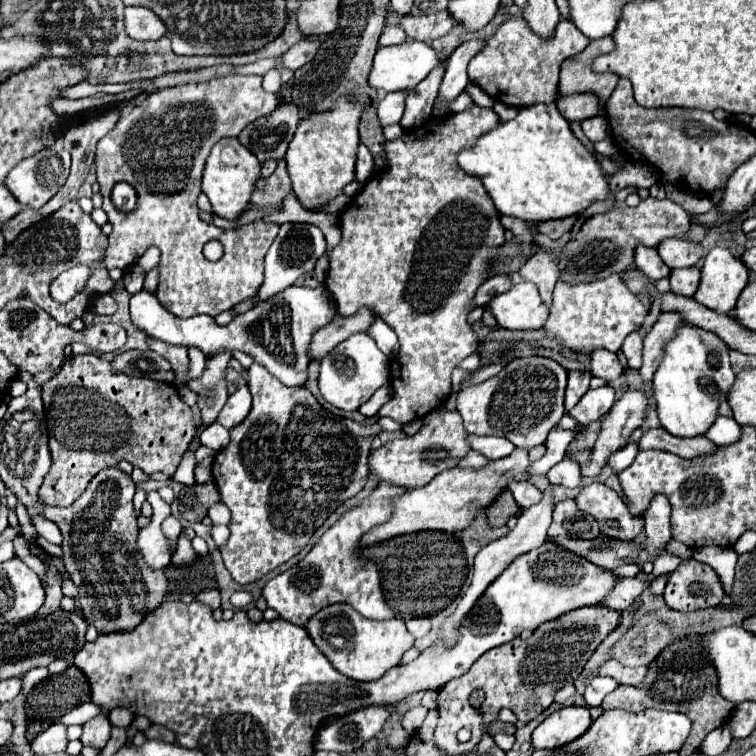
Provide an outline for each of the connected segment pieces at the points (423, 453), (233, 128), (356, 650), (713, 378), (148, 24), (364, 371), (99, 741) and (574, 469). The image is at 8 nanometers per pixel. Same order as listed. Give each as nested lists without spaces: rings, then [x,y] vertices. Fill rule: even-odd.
[[[435,410],[427,414],[425,426],[401,440],[393,440],[383,444],[369,454],[369,472],[377,476],[379,482],[387,482],[405,490],[415,490],[429,484],[437,474],[457,466],[457,462],[469,452],[469,444],[465,440],[467,432],[463,428],[461,414],[457,410]]]
[[[225,76],[201,84],[183,84],[183,86],[173,86],[173,88],[163,88],[153,94],[149,94],[145,100],[141,100],[135,108],[131,108],[127,114],[119,118],[115,128],[99,140],[97,144],[97,156],[95,156],[95,166],[97,166],[97,182],[101,186],[103,194],[103,210],[109,216],[109,222],[113,226],[113,232],[109,234],[109,246],[105,250],[105,256],[91,266],[73,266],[71,270],[59,274],[51,282],[51,298],[59,304],[67,304],[69,298],[77,296],[91,272],[97,266],[103,266],[107,270],[119,268],[125,270],[143,256],[143,252],[151,246],[157,246],[161,250],[161,260],[157,264],[159,268],[159,286],[157,286],[157,300],[169,310],[171,314],[179,318],[189,318],[197,314],[209,314],[217,316],[225,310],[231,310],[235,304],[253,298],[263,282],[263,256],[267,254],[271,242],[277,236],[279,224],[275,222],[265,222],[265,220],[255,220],[251,224],[243,224],[233,230],[223,230],[213,224],[207,224],[199,218],[199,208],[197,208],[197,196],[199,196],[199,182],[203,174],[205,160],[213,148],[215,142],[219,142],[225,136],[239,136],[245,126],[255,122],[257,118],[271,114],[277,106],[281,104],[279,92],[269,94],[261,86],[261,76]],[[117,182],[127,182],[137,190],[137,208],[133,212],[121,212],[113,206],[111,202],[111,190]],[[209,240],[219,240],[225,246],[225,254],[217,262],[209,262],[203,256],[203,246]]]
[[[331,604],[321,608],[305,624],[309,638],[327,656],[327,660],[353,680],[377,680],[385,670],[399,664],[401,656],[413,646],[413,636],[407,632],[401,618],[371,620],[361,616],[351,604]]]
[[[681,324],[675,336],[665,342],[663,352],[651,384],[661,426],[675,436],[701,436],[717,418],[717,406],[727,400],[729,386],[735,378],[729,364],[729,346],[715,332]]]
[[[137,6],[125,8],[125,30],[133,40],[159,40],[167,32],[157,14]]]
[[[353,334],[321,360],[319,390],[323,398],[341,410],[357,410],[375,390],[389,380],[389,358],[367,334]]]
[[[99,714],[83,724],[81,744],[93,746],[93,748],[103,748],[107,744],[109,736],[111,736],[111,722],[107,720],[105,714]]]
[[[561,460],[549,470],[549,482],[577,488],[581,484],[581,470],[573,460]]]

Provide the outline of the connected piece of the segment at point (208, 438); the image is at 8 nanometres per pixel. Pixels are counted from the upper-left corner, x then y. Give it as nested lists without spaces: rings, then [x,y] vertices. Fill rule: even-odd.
[[[213,422],[211,426],[207,426],[207,428],[199,434],[199,440],[201,440],[203,446],[219,452],[219,450],[223,450],[223,448],[229,444],[229,430],[223,428],[221,424]]]

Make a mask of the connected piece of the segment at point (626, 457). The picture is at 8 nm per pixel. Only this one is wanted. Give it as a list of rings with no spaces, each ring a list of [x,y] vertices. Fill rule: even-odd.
[[[627,444],[625,448],[621,448],[621,450],[617,450],[617,454],[613,452],[611,456],[609,456],[609,466],[611,466],[611,470],[613,472],[621,472],[621,470],[625,470],[633,460],[635,460],[635,456],[637,456],[637,444]]]

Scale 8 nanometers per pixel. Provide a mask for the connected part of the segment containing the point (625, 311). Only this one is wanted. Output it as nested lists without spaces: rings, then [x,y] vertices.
[[[613,274],[609,278],[595,280],[589,284],[557,282],[553,290],[551,314],[543,328],[549,338],[559,340],[575,354],[579,352],[591,354],[597,348],[607,348],[611,352],[617,352],[625,336],[643,326],[647,314],[649,314],[647,306],[627,290],[619,274]]]

